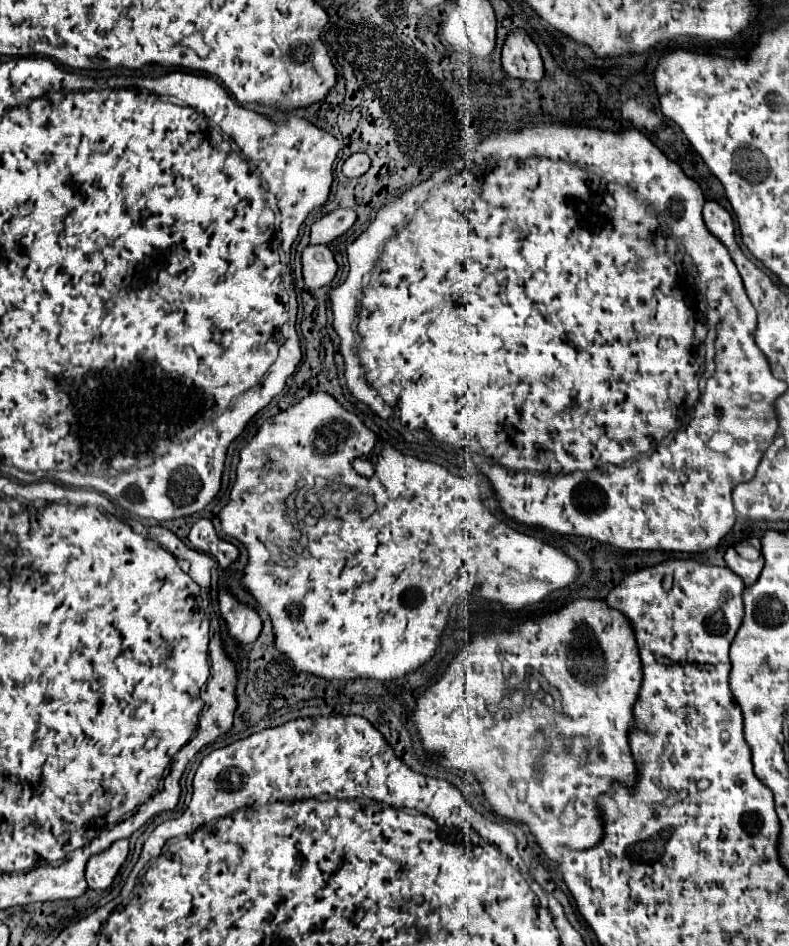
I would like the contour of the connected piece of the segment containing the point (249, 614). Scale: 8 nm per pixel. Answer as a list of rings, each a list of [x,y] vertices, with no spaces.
[[[219,590],[219,610],[227,622],[227,632],[237,646],[253,644],[261,632],[261,618],[255,610],[237,602],[225,590]]]

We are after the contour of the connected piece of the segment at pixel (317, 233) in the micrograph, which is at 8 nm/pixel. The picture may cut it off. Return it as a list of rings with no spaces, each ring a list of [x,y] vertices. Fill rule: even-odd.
[[[337,208],[325,214],[311,226],[311,244],[329,244],[343,236],[357,220],[357,214],[349,208]]]

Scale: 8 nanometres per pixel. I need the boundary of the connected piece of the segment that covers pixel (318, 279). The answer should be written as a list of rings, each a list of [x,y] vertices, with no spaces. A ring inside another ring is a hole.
[[[307,246],[301,256],[303,280],[307,290],[327,286],[337,274],[337,262],[327,246]]]

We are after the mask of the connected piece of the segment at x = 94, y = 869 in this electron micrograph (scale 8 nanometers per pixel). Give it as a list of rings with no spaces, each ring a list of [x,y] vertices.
[[[117,840],[107,850],[91,856],[85,868],[89,888],[105,890],[117,876],[121,864],[127,858],[127,852],[129,852],[129,840]]]

